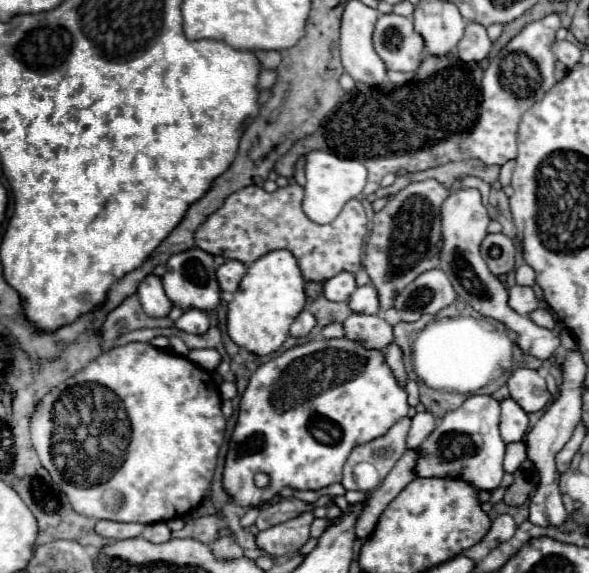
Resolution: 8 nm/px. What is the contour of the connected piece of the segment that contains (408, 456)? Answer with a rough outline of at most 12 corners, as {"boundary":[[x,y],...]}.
{"boundary":[[407,449],[365,501],[355,525],[373,533],[385,507],[417,477],[417,449]]}

